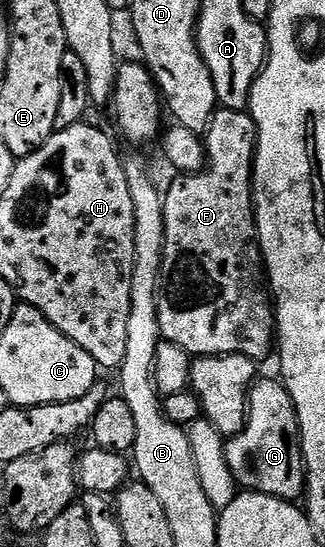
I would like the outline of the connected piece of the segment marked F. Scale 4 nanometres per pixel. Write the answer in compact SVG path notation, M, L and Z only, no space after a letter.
M218 109L204 135L206 144L206 164L196 174L175 177L170 187L165 187L164 204L164 256L158 281L158 315L163 339L172 344L180 344L191 356L221 356L239 354L251 360L271 357L276 346L276 311L268 289L268 275L262 260L262 246L258 242L258 221L254 219L254 153L258 147L258 126L254 117L246 110Z

